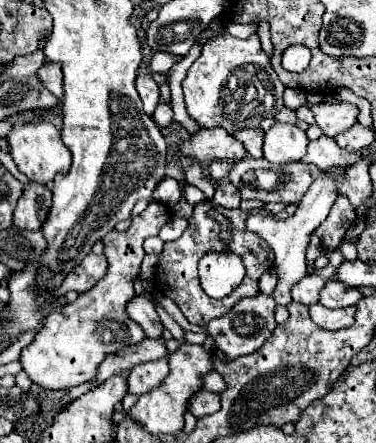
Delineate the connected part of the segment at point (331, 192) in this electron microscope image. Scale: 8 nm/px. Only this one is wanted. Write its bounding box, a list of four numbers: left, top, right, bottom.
[247,166,349,306]

